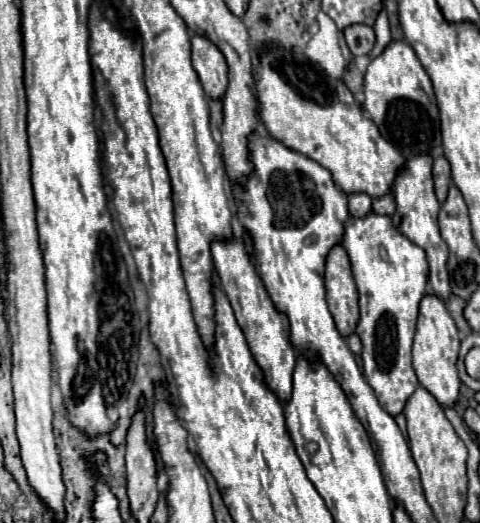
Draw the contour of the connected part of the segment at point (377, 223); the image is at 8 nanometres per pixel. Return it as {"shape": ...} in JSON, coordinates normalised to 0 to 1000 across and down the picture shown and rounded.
{"shape":[[[765,407],[765,415],[727,415],[719,426],[719,449],[715,449],[715,472],[727,488],[735,530],[748,556],[748,618],[740,637],[752,644],[752,690],[756,690],[756,717],[769,728],[769,736],[781,744],[781,755],[790,763],[790,774],[810,793],[831,793],[844,778],[844,767],[856,759],[865,740],[873,736],[865,709],[856,702],[856,660],[865,641],[865,621],[873,606],[873,579],[890,564],[890,499],[881,476],[848,461],[815,426],[806,411],[790,407]]]}

